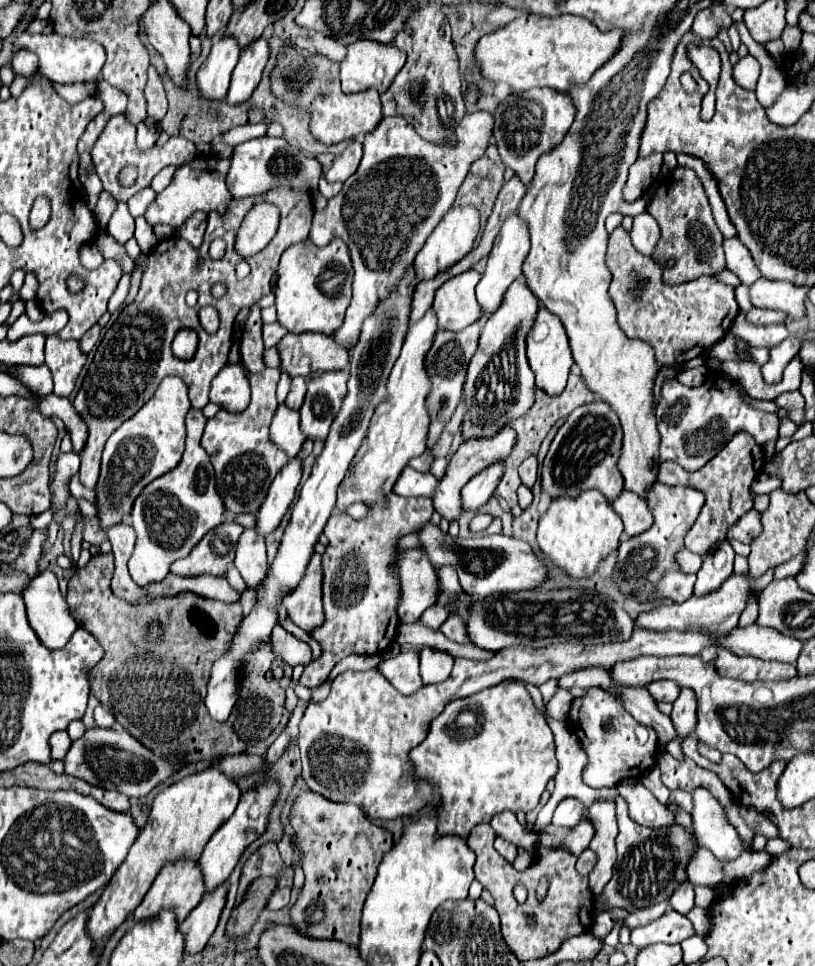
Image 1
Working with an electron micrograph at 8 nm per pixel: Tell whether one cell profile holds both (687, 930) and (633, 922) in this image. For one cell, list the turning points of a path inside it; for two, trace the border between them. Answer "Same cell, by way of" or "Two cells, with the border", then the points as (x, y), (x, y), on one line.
Two cells, with the border (631, 931), (649, 924), (656, 916), (664, 915), (667, 909), (670, 908)

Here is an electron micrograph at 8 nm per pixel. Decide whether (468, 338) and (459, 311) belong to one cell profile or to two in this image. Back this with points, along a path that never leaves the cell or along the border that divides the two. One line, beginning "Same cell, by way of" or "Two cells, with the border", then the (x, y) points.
Two cells, with the border (437, 331), (449, 330), (457, 332), (460, 330), (464, 330), (464, 328), (467, 328), (468, 326), (470, 326), (470, 324), (479, 321)

